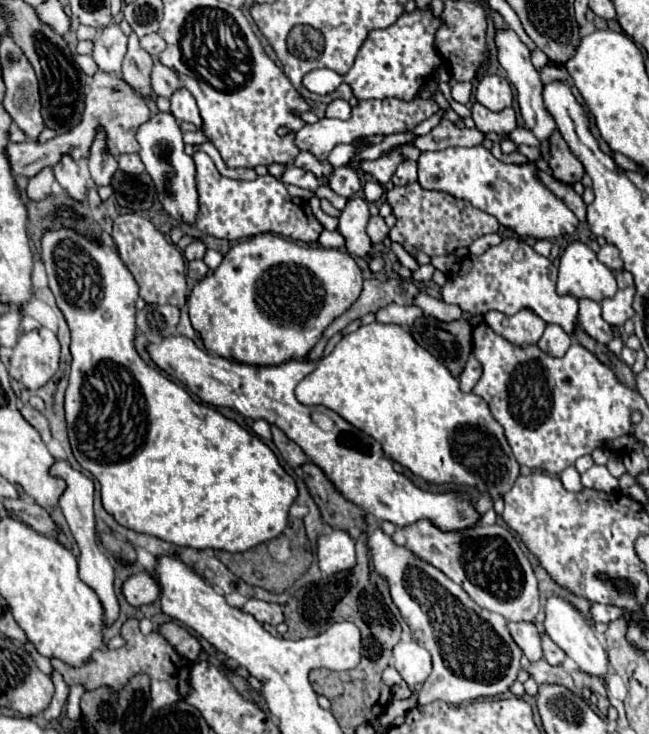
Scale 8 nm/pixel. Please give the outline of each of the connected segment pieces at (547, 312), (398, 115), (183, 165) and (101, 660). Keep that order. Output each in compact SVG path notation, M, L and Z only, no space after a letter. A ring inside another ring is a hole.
M509 237L483 255L467 255L461 259L461 269L451 273L443 285L443 301L457 303L465 313L471 315L485 315L489 311L515 315L523 309L529 309L545 323L557 323L565 333L575 335L579 329L579 303L575 297L559 297L555 291L555 279L557 267L547 257L539 255L523 239ZM517 251L523 251L521 261L515 257Z
M367 99L359 101L357 107L353 107L353 115L347 121L341 119L319 119L313 125L305 125L299 131L295 131L295 145L299 151L309 151L317 159L325 161L329 151L339 143L357 143L363 137L369 135L391 135L391 133L403 133L419 125L421 121L429 119L435 113L435 101L433 99L415 99L411 103L403 103L399 99Z
M157 113L153 115L137 133L137 141L141 145L139 157L145 165L145 171L153 179L157 199L163 209L183 225L195 227L199 213L199 191L197 191L197 169L193 157L185 153L185 143L181 137L181 129L173 115Z
M127 619L121 627L121 637L125 639L125 645L115 651L95 651L81 667L71 667L63 663L61 659L51 657L51 665L63 675L67 685L81 683L85 689L95 689L99 685L107 687L123 687L131 675L147 673L151 677L151 707L161 709L165 705L181 701L189 693L189 671L191 663L183 659L157 631L143 635L139 631L139 619Z

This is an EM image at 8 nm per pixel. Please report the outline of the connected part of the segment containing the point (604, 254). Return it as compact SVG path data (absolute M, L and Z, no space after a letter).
M603 245L601 249L599 249L599 253L597 253L597 259L605 265L605 267L609 267L611 271L621 271L623 269L623 261L621 261L621 257L619 257L619 251L617 251L617 247L615 245Z

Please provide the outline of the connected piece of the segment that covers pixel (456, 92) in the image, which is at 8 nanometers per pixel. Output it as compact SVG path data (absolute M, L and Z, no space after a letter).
M467 81L467 83L455 83L451 87L451 95L455 101L459 103L469 103L469 97L471 97L471 89L473 89L473 83Z

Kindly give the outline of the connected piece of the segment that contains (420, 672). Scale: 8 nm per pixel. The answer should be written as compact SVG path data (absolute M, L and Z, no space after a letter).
M399 641L393 649L395 669L407 681L407 685L419 687L431 673L431 653L415 641Z

